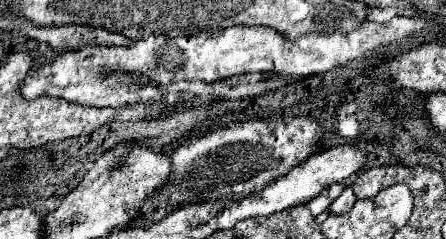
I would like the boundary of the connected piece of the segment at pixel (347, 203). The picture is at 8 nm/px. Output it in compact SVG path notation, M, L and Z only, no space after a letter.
M348 186L348 188L344 188L344 192L330 204L330 214L338 216L338 214L342 214L342 212L348 212L348 210L354 206L354 202L356 202L356 196L354 196L352 188Z

